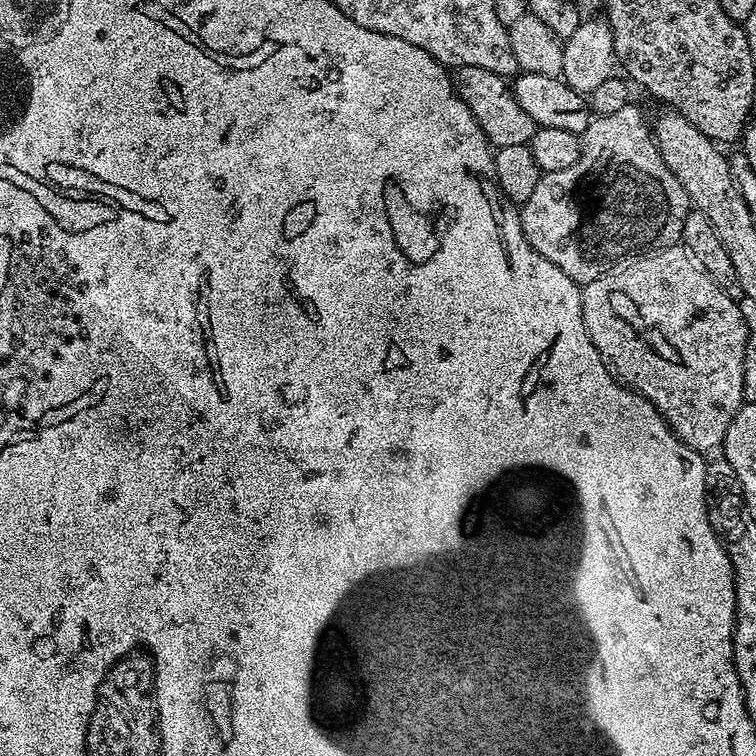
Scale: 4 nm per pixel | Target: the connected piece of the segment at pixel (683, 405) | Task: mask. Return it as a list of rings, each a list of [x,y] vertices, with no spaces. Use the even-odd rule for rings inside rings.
[[[683,243],[637,255],[619,270],[583,285],[580,297],[586,334],[590,334],[590,342],[594,342],[612,375],[625,388],[649,400],[683,444],[701,454],[715,448],[717,451],[735,415],[746,403],[742,370],[750,325],[744,321],[741,305],[713,282]]]

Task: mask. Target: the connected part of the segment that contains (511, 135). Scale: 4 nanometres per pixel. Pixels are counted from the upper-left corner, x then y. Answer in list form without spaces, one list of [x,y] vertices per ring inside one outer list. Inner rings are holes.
[[[466,66],[454,72],[456,92],[470,106],[470,114],[478,122],[482,134],[486,134],[493,149],[502,146],[531,145],[538,125],[522,106],[518,106],[518,98],[513,94],[509,81],[505,77],[494,74],[494,70],[482,70],[482,66]]]

